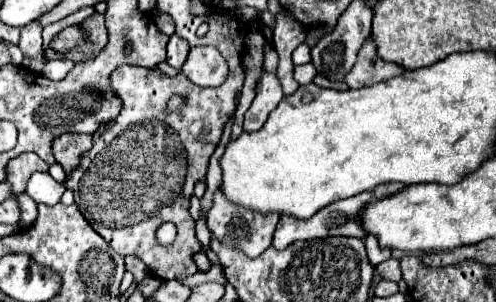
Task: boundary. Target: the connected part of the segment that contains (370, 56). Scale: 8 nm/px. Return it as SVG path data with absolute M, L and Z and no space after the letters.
M369 34L369 38L365 40L365 44L359 48L355 66L349 70L349 74L345 76L343 82L345 82L349 88L365 88L365 86L377 84L377 82L381 82L381 80L395 78L395 76L399 76L401 72L403 72L403 68L401 68L399 64L383 62L383 60L377 56L373 36Z

